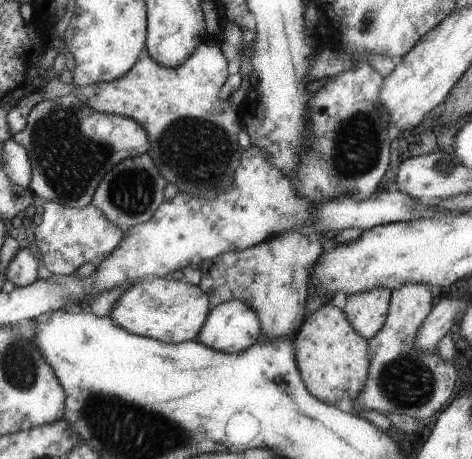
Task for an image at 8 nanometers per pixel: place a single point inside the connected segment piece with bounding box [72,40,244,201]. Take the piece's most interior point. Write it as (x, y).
(193, 130)

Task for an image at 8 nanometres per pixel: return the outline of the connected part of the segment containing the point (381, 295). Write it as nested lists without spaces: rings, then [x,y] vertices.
[[[378,288],[346,297],[345,314],[361,336],[372,339],[385,326],[392,296],[392,290]]]

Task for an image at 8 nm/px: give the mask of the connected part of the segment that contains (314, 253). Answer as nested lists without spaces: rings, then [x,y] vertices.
[[[307,228],[270,238],[253,248],[217,256],[200,287],[209,295],[213,309],[232,300],[251,305],[259,313],[262,338],[267,341],[291,337],[306,319],[312,270],[328,247],[321,235],[320,230]]]

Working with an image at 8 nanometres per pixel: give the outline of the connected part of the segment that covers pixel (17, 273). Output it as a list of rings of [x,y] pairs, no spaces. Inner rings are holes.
[[[20,248],[6,268],[8,280],[17,287],[35,283],[42,271],[41,260],[27,248]]]

